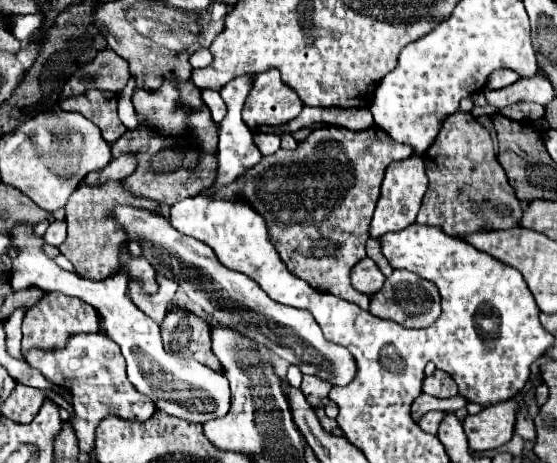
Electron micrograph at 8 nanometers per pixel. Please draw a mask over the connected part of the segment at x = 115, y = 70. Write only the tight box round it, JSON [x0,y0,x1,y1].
[61,50,129,98]

